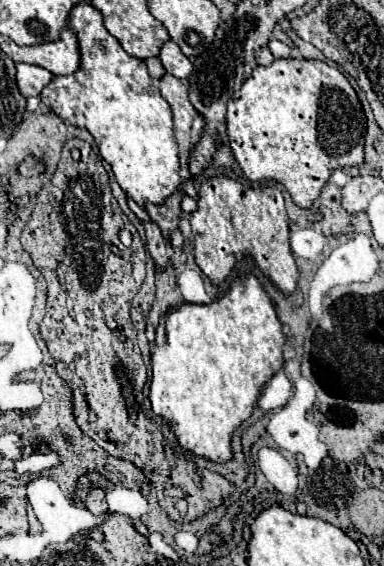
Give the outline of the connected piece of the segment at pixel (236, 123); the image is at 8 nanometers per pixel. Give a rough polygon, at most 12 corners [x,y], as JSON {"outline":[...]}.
{"outline":[[321,60],[257,66],[227,138],[251,182],[311,208],[363,164],[367,118]]}

